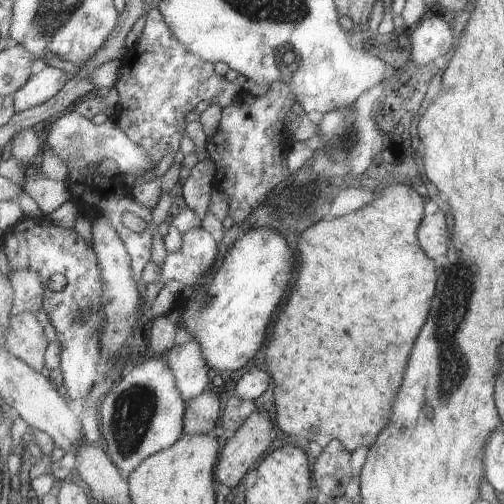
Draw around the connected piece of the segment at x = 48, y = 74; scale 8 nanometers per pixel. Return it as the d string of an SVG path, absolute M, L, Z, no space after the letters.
M47 66L41 74L31 78L17 94L15 98L15 108L17 112L27 112L31 108L37 108L49 100L53 100L71 80L71 76L59 68Z

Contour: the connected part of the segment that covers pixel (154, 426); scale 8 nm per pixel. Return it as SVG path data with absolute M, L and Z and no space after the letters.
M155 358L129 368L129 372L115 382L99 410L103 446L127 480L147 458L163 450L171 450L185 436L187 402L181 396L173 372L175 370L169 366L169 362Z

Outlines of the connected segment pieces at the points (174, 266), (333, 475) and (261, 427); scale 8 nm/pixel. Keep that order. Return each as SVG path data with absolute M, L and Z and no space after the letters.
M191 228L183 236L183 244L175 254L169 254L163 264L163 276L157 280L179 280L191 288L211 270L217 256L223 254L221 244L205 228Z
M341 440L331 442L321 456L315 460L315 482L317 490L325 492L325 496L331 496L333 500L343 498L345 494L345 484L349 482L349 460L351 452L343 446Z
M265 410L253 412L239 428L235 438L227 440L215 470L217 482L229 488L239 486L245 474L255 466L255 460L261 458L267 448L271 448L273 432L275 424L271 422L269 414Z

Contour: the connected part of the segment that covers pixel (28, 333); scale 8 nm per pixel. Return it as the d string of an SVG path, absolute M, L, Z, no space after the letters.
M21 312L11 316L11 328L1 336L1 342L9 346L9 352L31 364L35 370L47 368L49 338L45 328L33 312Z

